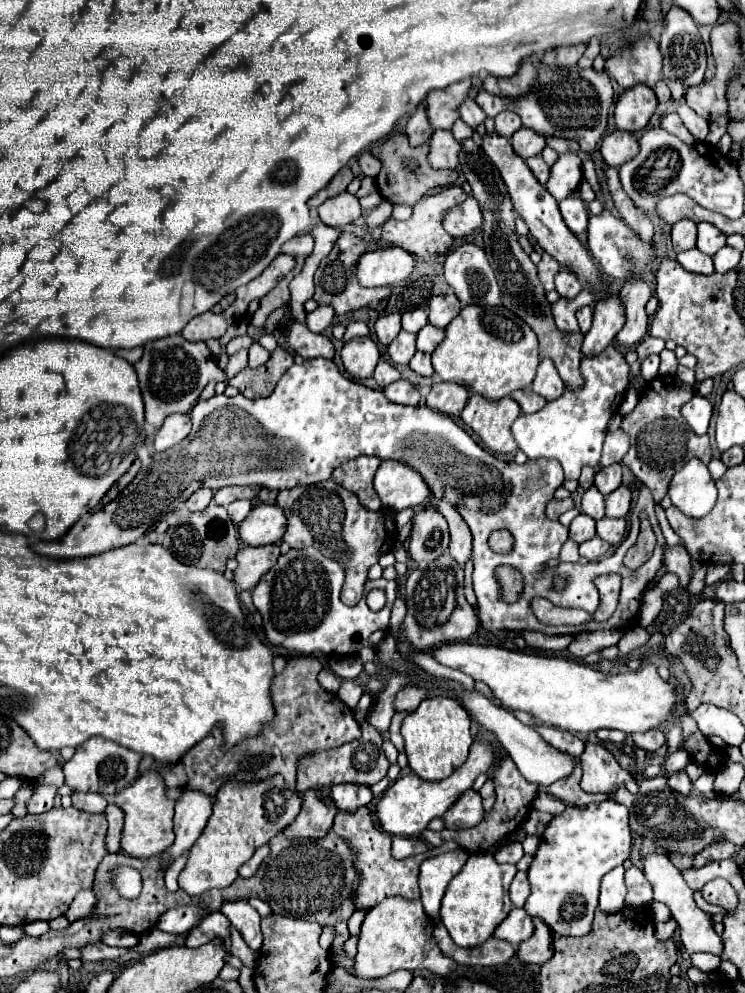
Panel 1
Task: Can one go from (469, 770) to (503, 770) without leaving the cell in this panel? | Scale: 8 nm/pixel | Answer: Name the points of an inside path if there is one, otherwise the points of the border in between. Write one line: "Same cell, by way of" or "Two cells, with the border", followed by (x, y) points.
Two cells, with the border (492, 769), (493, 766), (497, 763), (500, 754)

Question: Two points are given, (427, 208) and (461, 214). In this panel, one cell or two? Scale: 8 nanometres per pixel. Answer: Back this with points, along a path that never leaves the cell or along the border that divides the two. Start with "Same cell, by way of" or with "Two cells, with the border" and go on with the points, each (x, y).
Two cells, with the border (456, 242), (455, 238), (447, 231), (444, 231), (442, 217), (446, 211), (463, 203), (470, 195)

